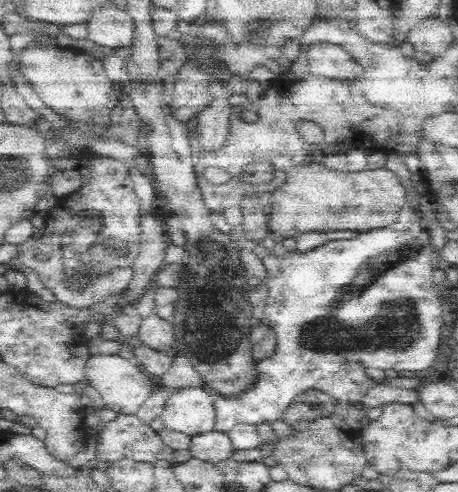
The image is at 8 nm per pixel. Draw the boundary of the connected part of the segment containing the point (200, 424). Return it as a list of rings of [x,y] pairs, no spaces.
[[[184,387],[175,391],[158,417],[162,426],[170,430],[194,436],[214,431],[215,402],[208,390]]]

